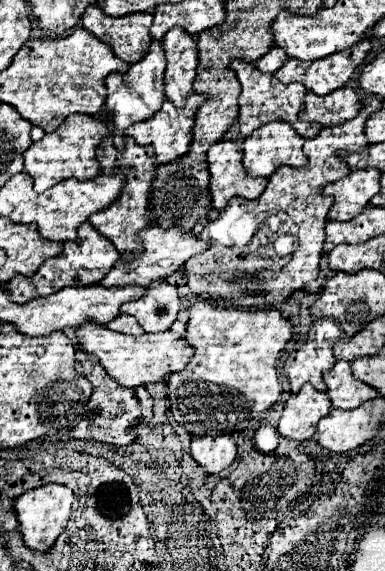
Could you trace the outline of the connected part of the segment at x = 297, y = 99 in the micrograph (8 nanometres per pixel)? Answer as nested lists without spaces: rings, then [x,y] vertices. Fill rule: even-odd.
[[[232,60],[230,68],[236,72],[236,76],[238,76],[240,84],[242,84],[238,126],[240,126],[240,132],[244,136],[250,136],[252,130],[256,130],[260,124],[266,124],[266,122],[272,122],[272,120],[284,120],[284,122],[288,122],[290,126],[294,126],[294,130],[298,130],[300,136],[306,136],[308,130],[312,130],[310,134],[318,132],[318,128],[320,128],[318,122],[302,122],[302,120],[298,120],[298,112],[302,110],[304,96],[306,96],[304,84],[300,84],[300,82],[282,84],[272,74],[260,72],[254,64],[244,62],[244,60]]]

